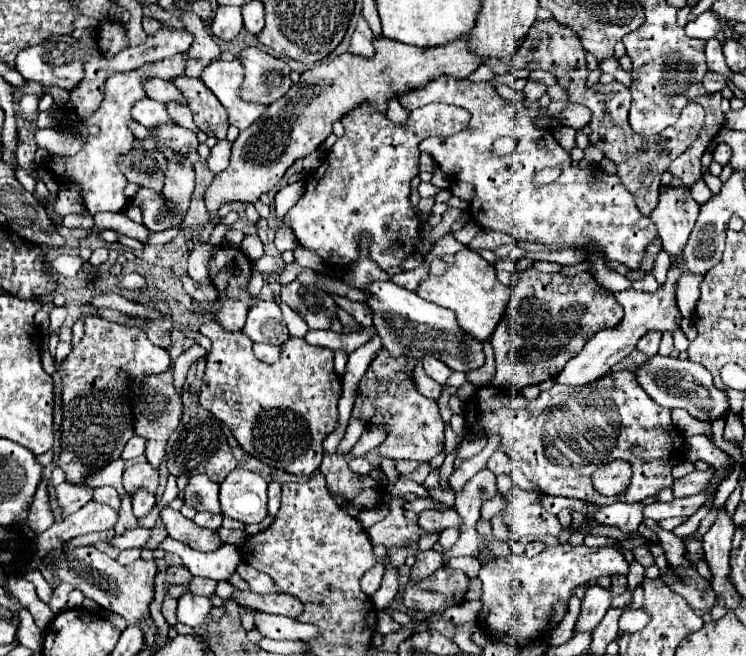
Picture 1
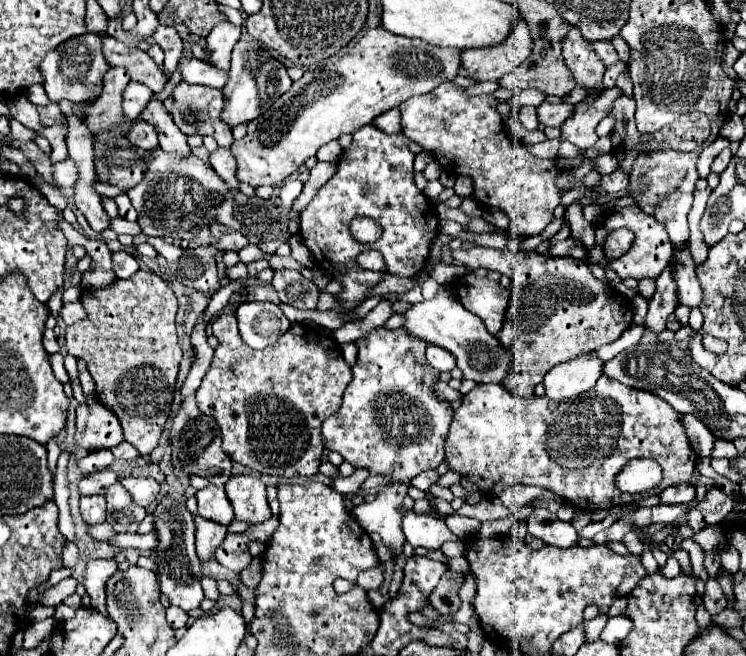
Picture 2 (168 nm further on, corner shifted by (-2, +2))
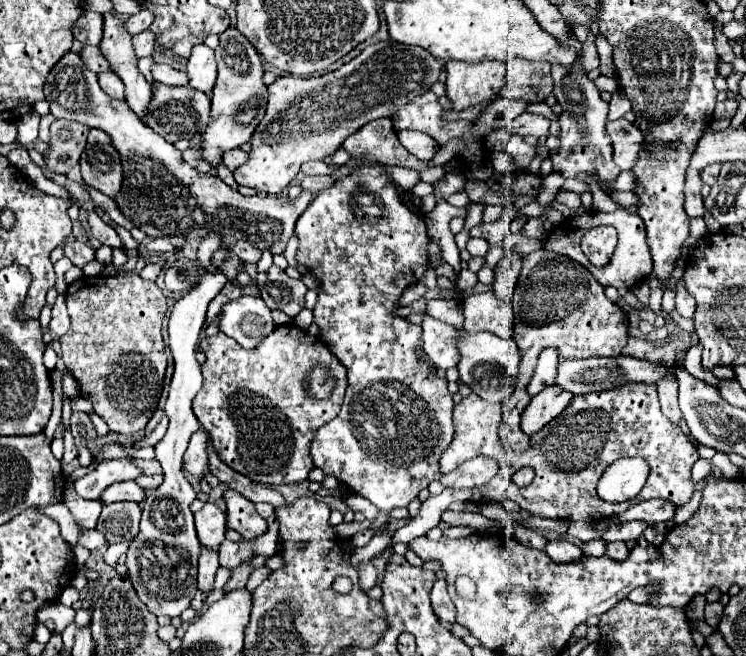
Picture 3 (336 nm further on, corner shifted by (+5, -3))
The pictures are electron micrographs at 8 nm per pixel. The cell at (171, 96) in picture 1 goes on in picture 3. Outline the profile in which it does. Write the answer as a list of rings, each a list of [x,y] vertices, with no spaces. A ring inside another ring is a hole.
[[[83,45],[81,49],[81,57],[85,59],[85,65],[95,71],[95,73],[103,73],[109,71],[109,61],[103,57],[101,49],[95,45]]]

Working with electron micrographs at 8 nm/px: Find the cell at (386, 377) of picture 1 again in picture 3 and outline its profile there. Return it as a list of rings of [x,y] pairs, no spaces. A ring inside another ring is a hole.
[[[361,159],[361,163],[357,167],[353,167],[353,172],[343,179],[337,179],[331,187],[319,191],[313,201],[309,203],[309,207],[303,211],[303,215],[297,219],[297,225],[295,225],[295,233],[299,237],[299,249],[297,249],[297,261],[303,263],[311,273],[315,273],[315,277],[319,279],[319,301],[313,309],[315,313],[315,323],[319,327],[319,333],[321,333],[321,339],[325,341],[327,347],[331,347],[331,353],[335,353],[335,357],[347,367],[347,377],[349,377],[349,385],[347,385],[347,393],[345,393],[345,401],[341,405],[341,411],[335,419],[331,419],[329,423],[325,423],[323,427],[319,427],[319,431],[315,433],[315,439],[311,443],[311,457],[313,457],[313,463],[315,467],[323,469],[325,475],[333,475],[345,483],[349,489],[353,489],[353,493],[359,493],[363,495],[365,499],[369,499],[377,509],[379,509],[379,515],[373,519],[371,523],[371,533],[381,533],[389,519],[391,519],[391,509],[395,507],[407,507],[417,495],[421,489],[425,489],[431,481],[439,479],[441,473],[439,473],[439,457],[441,453],[449,447],[451,439],[453,439],[453,423],[451,423],[451,411],[453,411],[453,397],[451,393],[447,391],[447,379],[439,379],[437,377],[437,369],[429,363],[429,359],[425,359],[425,353],[422,349],[422,328],[419,325],[411,325],[409,321],[405,321],[403,317],[393,317],[391,311],[397,307],[397,299],[399,295],[415,281],[419,281],[419,277],[423,275],[423,271],[429,267],[429,259],[427,259],[427,243],[429,243],[429,237],[427,237],[427,227],[425,227],[425,221],[423,221],[423,215],[419,211],[413,211],[411,207],[407,207],[403,201],[401,201],[401,195],[397,193],[394,185],[389,182],[393,182],[388,175],[385,175],[385,169],[389,169],[387,165],[381,165],[377,161],[367,161],[367,159]]]

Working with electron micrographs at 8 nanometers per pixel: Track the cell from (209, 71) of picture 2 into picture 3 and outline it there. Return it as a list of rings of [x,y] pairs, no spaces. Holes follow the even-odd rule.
[[[155,63],[155,65],[151,67],[151,73],[153,73],[153,79],[159,81],[159,83],[163,83],[163,85],[175,85],[175,87],[189,85],[187,73],[177,71],[177,69],[173,69],[171,65],[159,65],[159,63]]]

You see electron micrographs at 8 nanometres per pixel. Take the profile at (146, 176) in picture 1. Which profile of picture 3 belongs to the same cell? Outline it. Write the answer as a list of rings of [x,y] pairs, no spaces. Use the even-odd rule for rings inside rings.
[[[87,145],[81,155],[83,181],[109,197],[117,197],[123,181],[121,155],[113,145]]]

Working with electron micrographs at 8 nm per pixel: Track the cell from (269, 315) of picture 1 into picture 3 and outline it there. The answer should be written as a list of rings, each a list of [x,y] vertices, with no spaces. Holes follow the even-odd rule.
[[[243,295],[223,307],[219,329],[233,337],[241,347],[255,349],[269,333],[273,333],[275,323],[271,309],[263,299]]]

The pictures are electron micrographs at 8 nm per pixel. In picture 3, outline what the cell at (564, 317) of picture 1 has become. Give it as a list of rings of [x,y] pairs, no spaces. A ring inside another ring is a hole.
[[[539,249],[523,257],[523,269],[511,305],[515,343],[521,353],[521,363],[517,385],[503,403],[499,439],[505,449],[525,451],[529,445],[529,435],[521,431],[521,413],[529,403],[525,385],[533,377],[539,355],[547,347],[555,347],[559,351],[559,361],[617,357],[629,337],[629,321],[625,311],[605,297],[601,283],[597,283],[597,279],[593,279],[593,275],[583,265],[547,249]]]

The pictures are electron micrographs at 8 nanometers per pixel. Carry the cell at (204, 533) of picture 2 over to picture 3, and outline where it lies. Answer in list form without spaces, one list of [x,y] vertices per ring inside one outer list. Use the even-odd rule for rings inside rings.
[[[201,547],[201,555],[199,555],[199,577],[197,577],[197,585],[201,591],[209,593],[213,589],[213,579],[215,579],[215,571],[219,569],[219,561],[217,561],[217,553],[209,547]]]

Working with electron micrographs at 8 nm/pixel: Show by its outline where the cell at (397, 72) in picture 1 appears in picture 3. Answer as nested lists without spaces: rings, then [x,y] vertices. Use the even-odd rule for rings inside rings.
[[[375,41],[367,45],[357,57],[353,57],[349,63],[339,67],[337,71],[331,71],[321,77],[281,77],[273,85],[269,85],[269,105],[263,121],[257,125],[253,137],[251,137],[251,151],[247,163],[237,167],[233,171],[235,181],[245,187],[253,187],[255,191],[265,191],[269,195],[281,193],[299,173],[299,167],[307,161],[321,161],[355,131],[359,131],[363,125],[367,125],[373,119],[379,117],[391,117],[395,111],[399,111],[401,105],[405,105],[409,99],[417,97],[419,93],[429,91],[437,81],[439,73],[443,69],[443,63],[433,57],[427,49],[403,45],[395,41]]]

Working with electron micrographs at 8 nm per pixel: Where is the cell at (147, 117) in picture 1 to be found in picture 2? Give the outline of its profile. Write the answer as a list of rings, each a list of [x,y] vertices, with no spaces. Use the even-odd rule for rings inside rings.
[[[128,82],[122,98],[122,108],[124,108],[124,114],[126,118],[130,120],[136,120],[136,116],[144,110],[144,106],[150,102],[150,96],[152,96],[152,90],[148,90],[144,84],[140,82]]]

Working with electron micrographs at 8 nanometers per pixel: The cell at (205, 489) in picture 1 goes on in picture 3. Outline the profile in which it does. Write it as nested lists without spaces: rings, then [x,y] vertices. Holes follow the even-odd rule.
[[[207,501],[201,511],[195,513],[195,529],[201,545],[217,549],[225,539],[227,515],[219,509],[215,501]]]

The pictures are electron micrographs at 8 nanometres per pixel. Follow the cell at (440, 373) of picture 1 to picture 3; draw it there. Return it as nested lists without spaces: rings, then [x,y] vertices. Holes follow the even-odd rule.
[[[419,313],[423,317],[423,351],[427,353],[429,361],[437,369],[451,369],[457,365],[457,349],[453,347],[453,327],[433,319],[427,313]]]

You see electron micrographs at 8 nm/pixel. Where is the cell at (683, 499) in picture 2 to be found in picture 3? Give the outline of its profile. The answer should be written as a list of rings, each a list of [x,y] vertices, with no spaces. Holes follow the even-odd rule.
[[[649,499],[643,503],[637,503],[633,507],[629,507],[625,513],[619,515],[619,521],[633,521],[633,519],[641,519],[645,523],[657,523],[657,521],[671,521],[673,515],[677,511],[677,505],[671,501],[663,501],[663,499]]]

